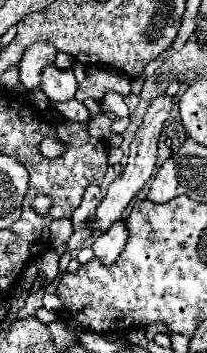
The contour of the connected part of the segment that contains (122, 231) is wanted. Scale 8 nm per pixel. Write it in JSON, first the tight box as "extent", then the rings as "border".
{"extent":[92,220,128,264],"border":[[[118,220],[106,232],[102,232],[98,236],[92,250],[94,250],[96,258],[100,258],[104,264],[112,264],[124,250],[126,242],[128,242],[128,228],[126,228],[124,220]]]}

